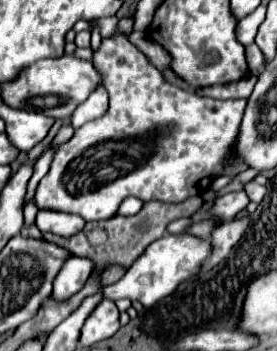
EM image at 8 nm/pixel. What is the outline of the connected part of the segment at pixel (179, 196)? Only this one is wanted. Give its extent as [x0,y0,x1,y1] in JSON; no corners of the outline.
[34,18,248,222]

